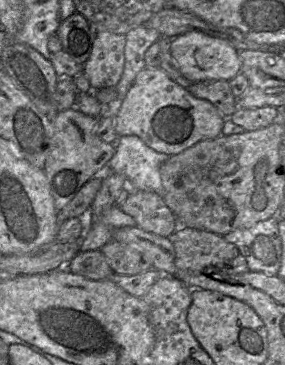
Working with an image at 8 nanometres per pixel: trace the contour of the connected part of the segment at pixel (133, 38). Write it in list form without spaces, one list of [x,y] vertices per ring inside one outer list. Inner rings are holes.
[[[142,24],[127,32],[125,37],[125,63],[121,78],[115,87],[117,97],[108,104],[101,104],[100,117],[114,116],[116,114],[121,101],[124,99],[137,74],[146,68],[144,61],[145,52],[162,36],[158,31],[147,28]]]

